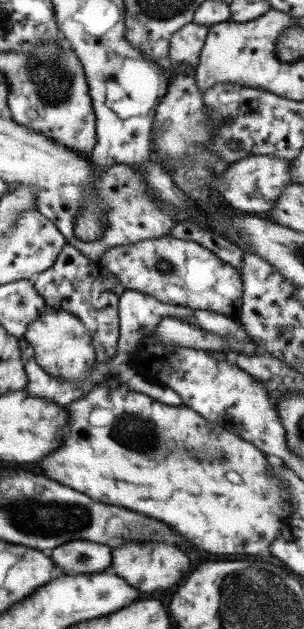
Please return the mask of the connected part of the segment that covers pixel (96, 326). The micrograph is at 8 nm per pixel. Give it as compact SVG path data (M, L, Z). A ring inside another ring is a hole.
M64 244L55 262L38 273L33 286L45 301L45 307L67 311L84 324L95 351L95 361L111 361L119 336L117 301L125 290L116 276L106 272L97 261L91 261L71 245Z

